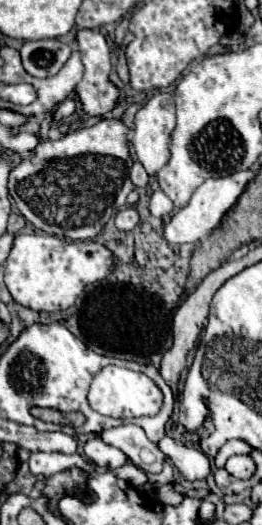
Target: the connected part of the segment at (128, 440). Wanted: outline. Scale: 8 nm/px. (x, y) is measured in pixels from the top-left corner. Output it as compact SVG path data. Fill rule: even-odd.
M121 425L121 427L115 427L115 429L103 431L99 437L103 439L103 443L121 449L129 457L129 461L133 465L137 465L139 469L143 469L147 473L159 473L163 469L165 455L159 451L159 447L155 443L151 443L147 439L147 435L145 435L145 431L141 427L137 427L137 425ZM143 449L149 449L155 455L155 461L151 465L141 461L141 451Z

